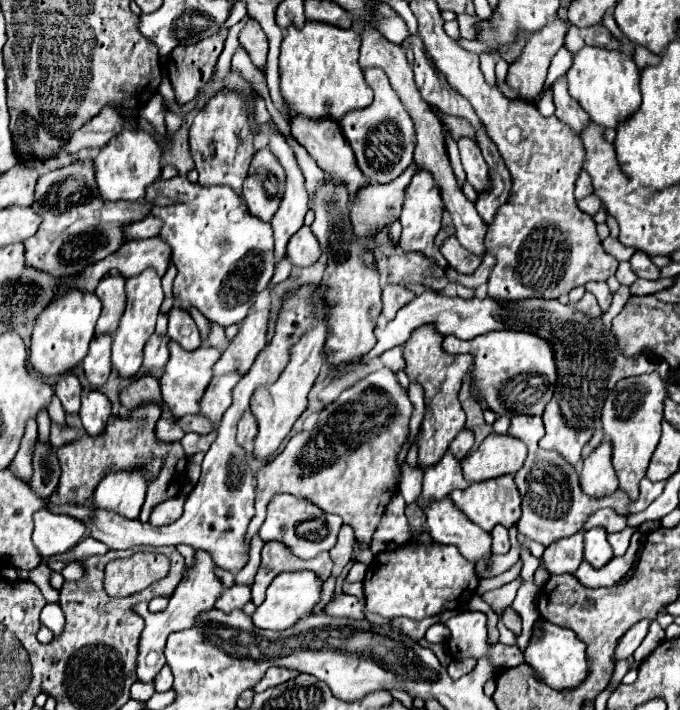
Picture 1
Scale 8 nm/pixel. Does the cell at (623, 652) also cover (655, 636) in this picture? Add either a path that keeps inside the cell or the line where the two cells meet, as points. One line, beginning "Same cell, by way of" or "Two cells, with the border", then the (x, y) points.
Two cells, with the border (633, 656), (642, 640), (648, 635), (651, 621)

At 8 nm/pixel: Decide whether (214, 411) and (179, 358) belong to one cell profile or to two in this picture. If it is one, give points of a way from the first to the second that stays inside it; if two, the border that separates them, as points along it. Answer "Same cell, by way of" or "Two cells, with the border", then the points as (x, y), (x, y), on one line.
Two cells, with the border (200, 413), (199, 401), (202, 399), (202, 396), (204, 395), (204, 392), (206, 391), (206, 388), (208, 388), (208, 384), (210, 384), (213, 377)

